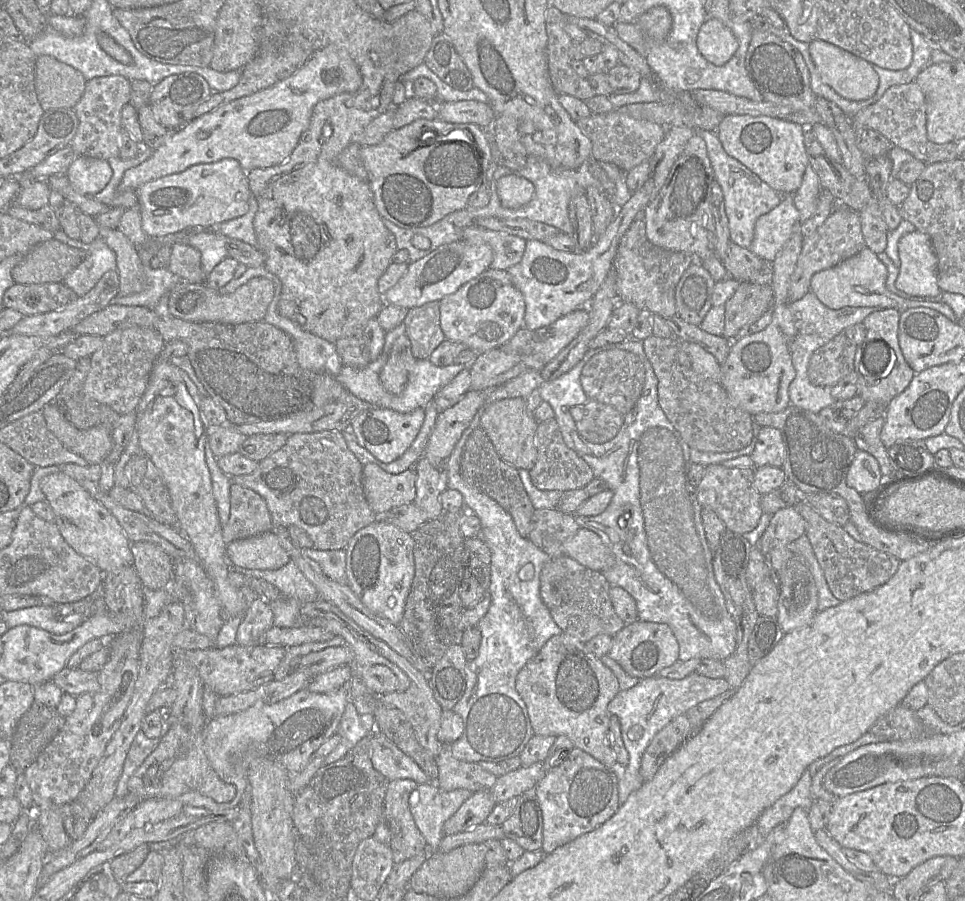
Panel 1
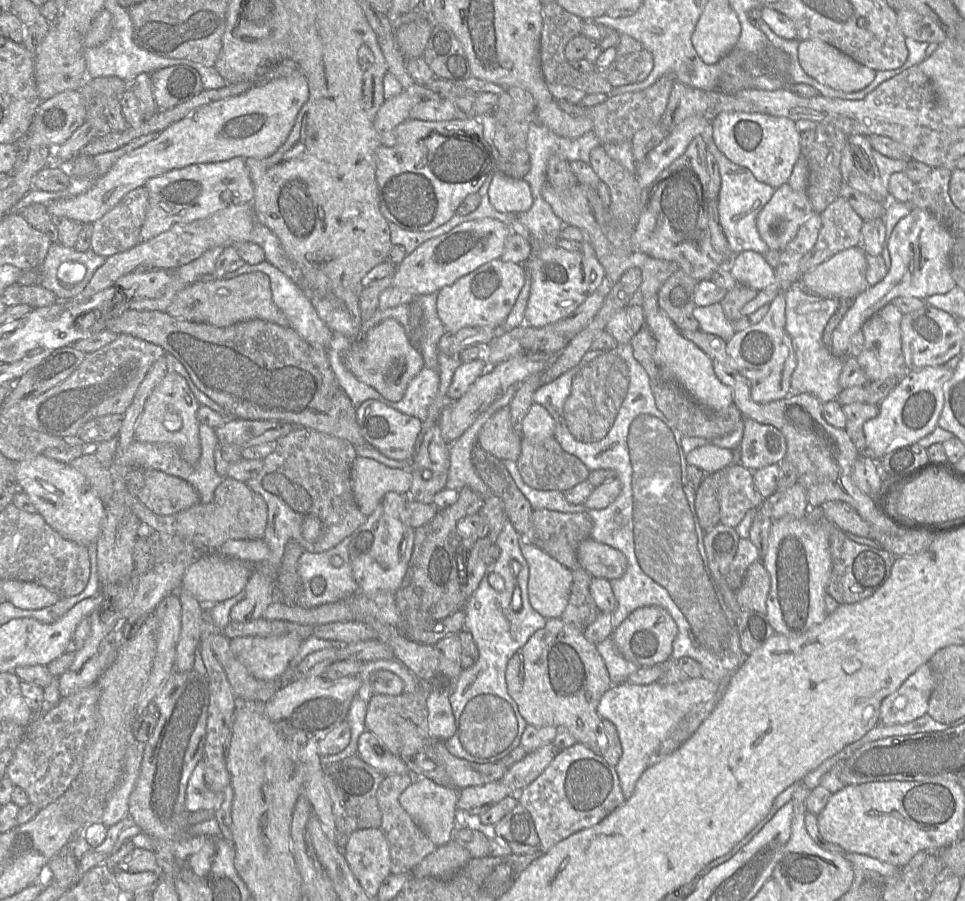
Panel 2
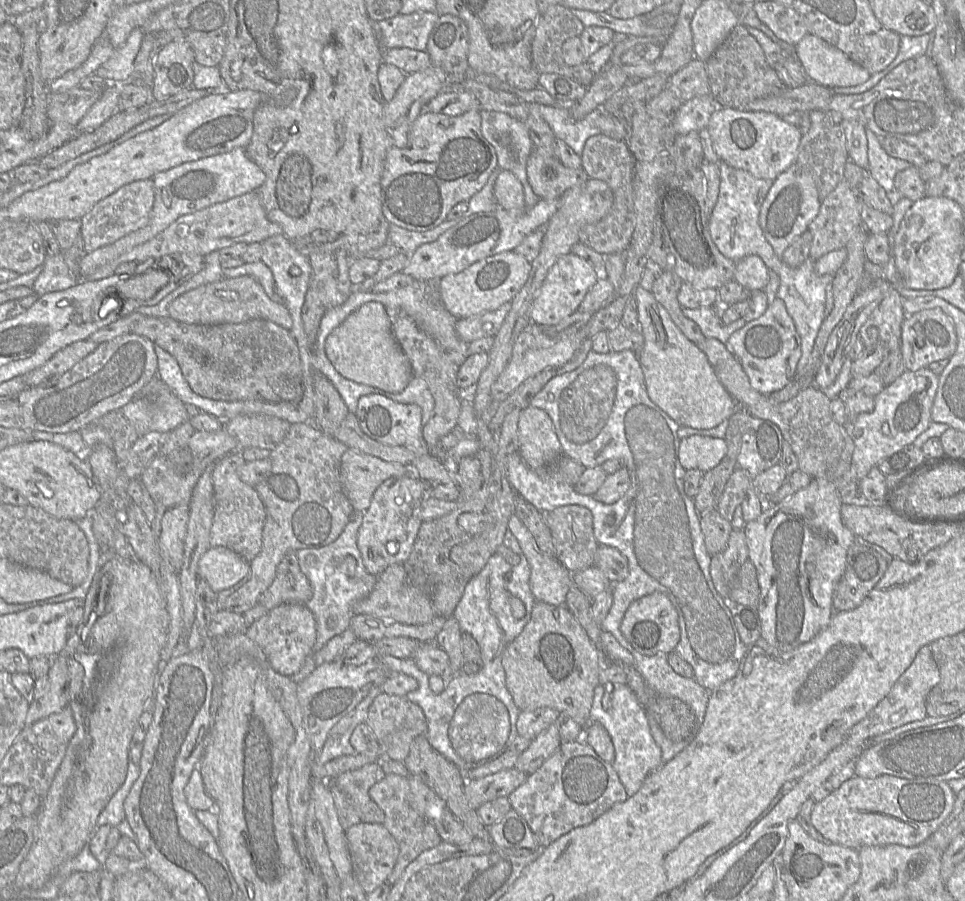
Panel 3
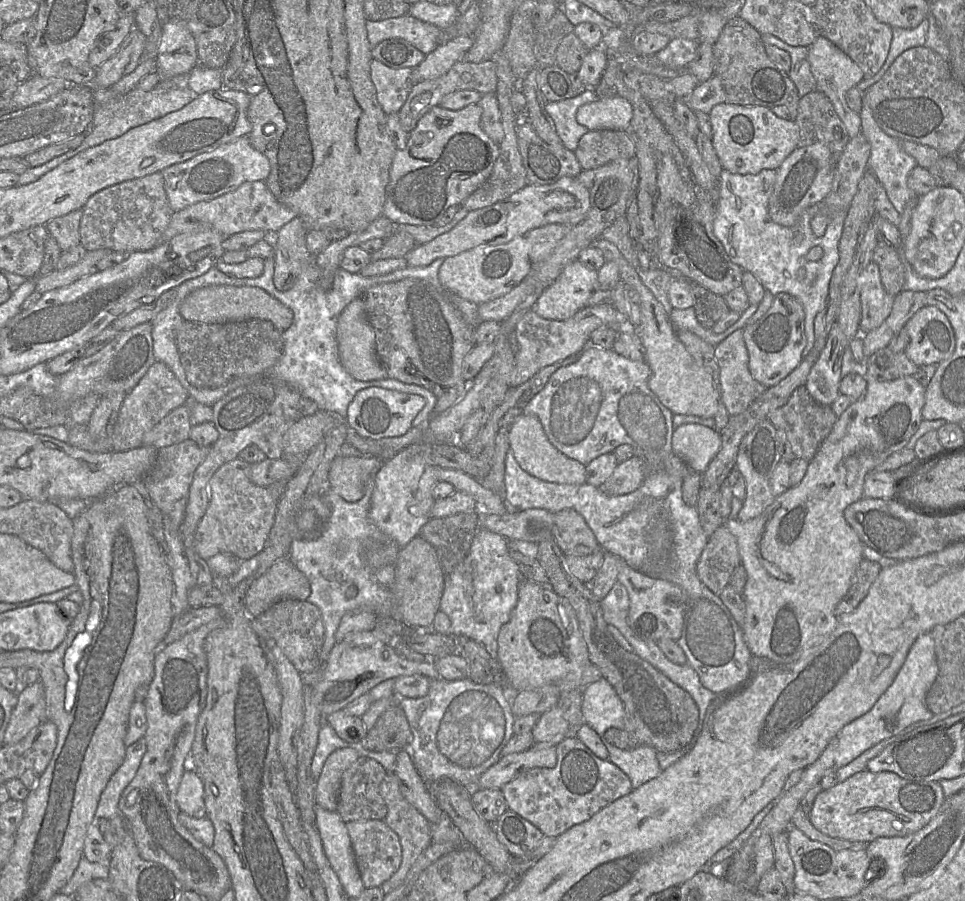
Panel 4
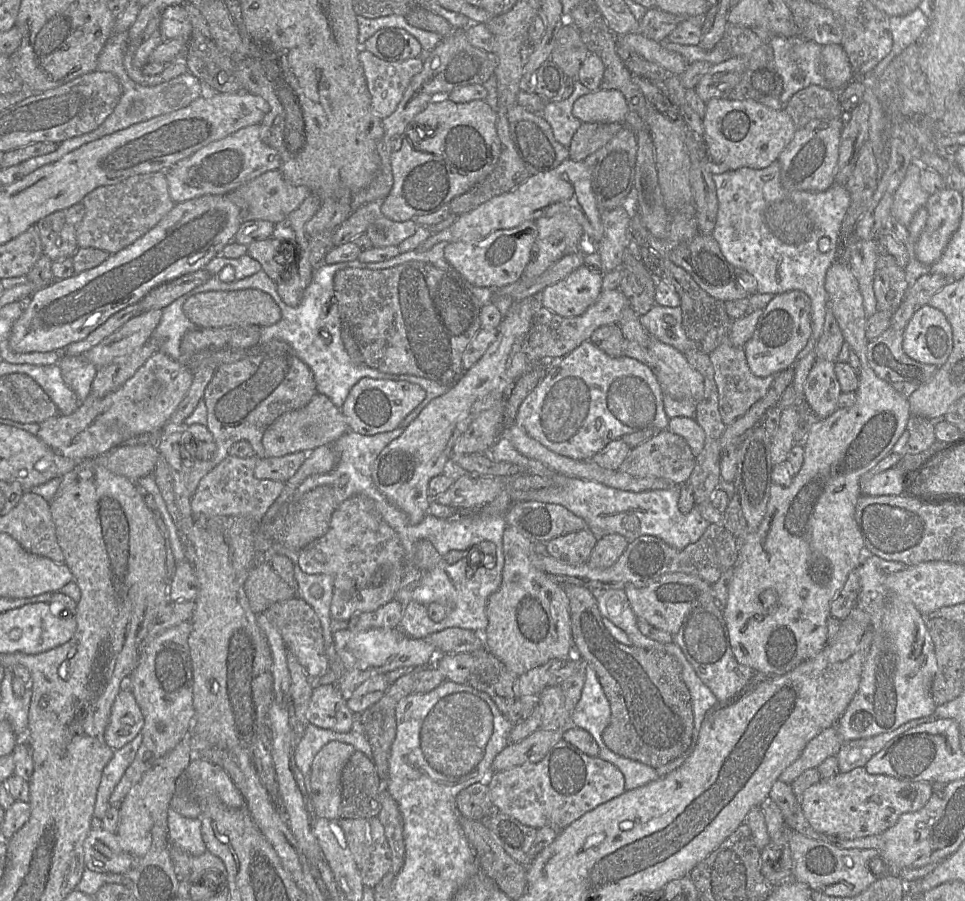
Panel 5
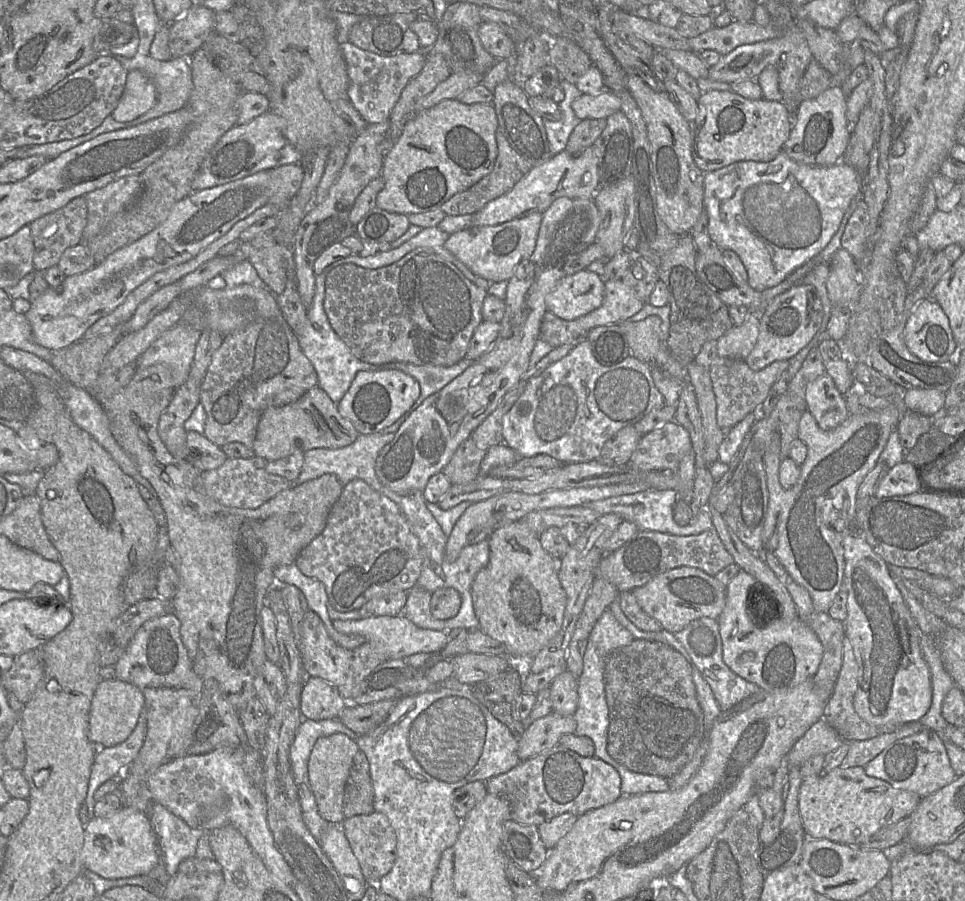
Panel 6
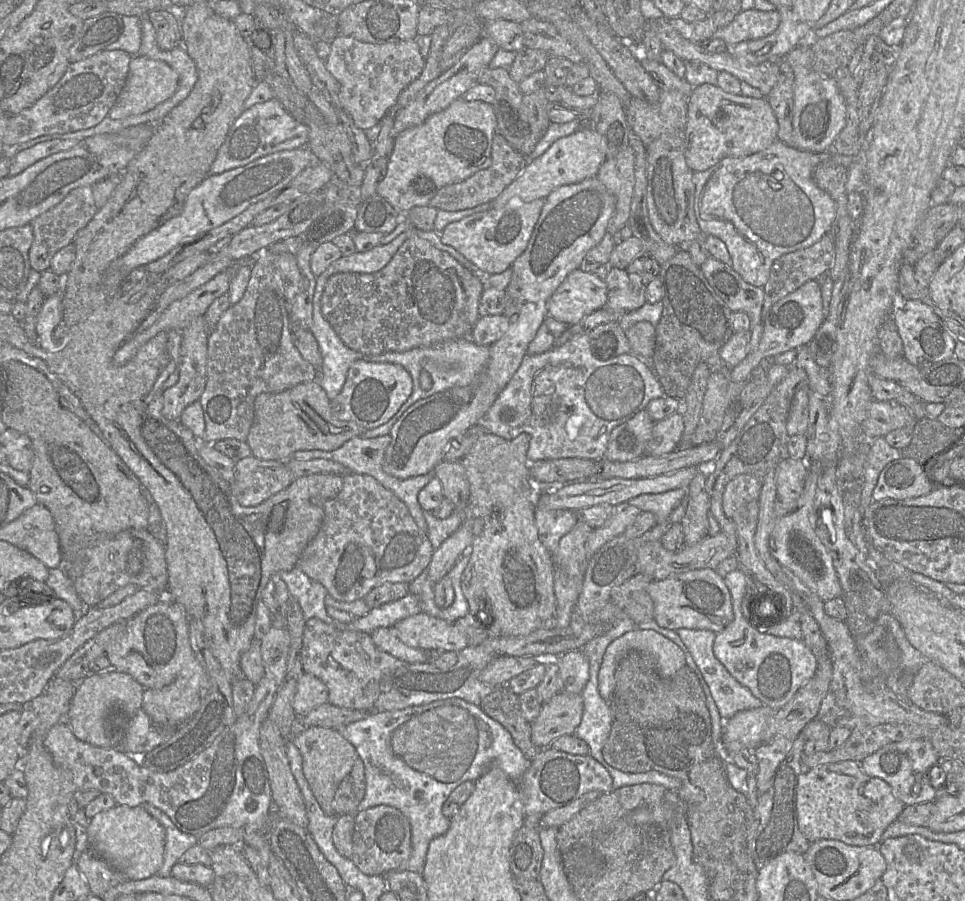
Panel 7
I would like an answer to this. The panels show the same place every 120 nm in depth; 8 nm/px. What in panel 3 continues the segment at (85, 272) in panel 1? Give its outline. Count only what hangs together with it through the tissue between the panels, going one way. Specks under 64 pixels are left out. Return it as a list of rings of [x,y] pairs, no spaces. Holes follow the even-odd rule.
[[[63,252],[47,255],[42,264],[42,271],[33,284],[34,293],[42,296],[77,285],[81,281],[79,260],[69,259]]]

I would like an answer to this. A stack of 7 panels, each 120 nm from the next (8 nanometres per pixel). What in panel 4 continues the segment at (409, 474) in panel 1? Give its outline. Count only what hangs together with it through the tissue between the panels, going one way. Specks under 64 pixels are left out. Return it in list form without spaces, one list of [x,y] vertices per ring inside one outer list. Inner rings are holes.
[[[372,455],[337,456],[330,467],[329,482],[331,489],[347,502],[359,501],[372,476],[382,462]]]

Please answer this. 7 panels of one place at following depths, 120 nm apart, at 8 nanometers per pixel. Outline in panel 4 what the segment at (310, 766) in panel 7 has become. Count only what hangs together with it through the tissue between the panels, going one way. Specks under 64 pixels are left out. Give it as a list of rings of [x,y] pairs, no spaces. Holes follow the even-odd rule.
[[[347,747],[337,749],[327,757],[316,781],[317,806],[336,811],[342,775],[360,756],[355,749]]]

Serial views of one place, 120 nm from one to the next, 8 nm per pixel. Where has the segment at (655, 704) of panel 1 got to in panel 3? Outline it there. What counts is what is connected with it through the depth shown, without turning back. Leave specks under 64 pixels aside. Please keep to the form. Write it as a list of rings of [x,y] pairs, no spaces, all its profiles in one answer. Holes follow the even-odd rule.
[[[599,684],[594,689],[590,716],[591,722],[604,726],[611,737],[615,749],[612,766],[628,797],[633,796],[642,787],[646,777],[662,765],[661,748],[651,734],[645,708],[626,684]]]

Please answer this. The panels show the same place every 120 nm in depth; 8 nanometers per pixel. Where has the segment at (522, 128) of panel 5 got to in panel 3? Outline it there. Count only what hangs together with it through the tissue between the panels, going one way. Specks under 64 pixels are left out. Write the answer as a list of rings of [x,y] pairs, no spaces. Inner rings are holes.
[[[535,149],[528,157],[526,171],[533,192],[545,200],[559,199],[565,191],[589,179],[583,168],[567,168],[558,158],[542,155]]]

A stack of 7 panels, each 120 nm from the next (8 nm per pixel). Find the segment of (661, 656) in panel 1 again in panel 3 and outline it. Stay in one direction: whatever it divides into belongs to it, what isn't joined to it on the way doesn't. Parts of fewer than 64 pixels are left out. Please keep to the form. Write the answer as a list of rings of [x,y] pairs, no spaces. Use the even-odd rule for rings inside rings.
[[[654,592],[633,601],[624,614],[620,630],[632,647],[646,656],[673,652],[680,640],[678,612],[662,592]]]

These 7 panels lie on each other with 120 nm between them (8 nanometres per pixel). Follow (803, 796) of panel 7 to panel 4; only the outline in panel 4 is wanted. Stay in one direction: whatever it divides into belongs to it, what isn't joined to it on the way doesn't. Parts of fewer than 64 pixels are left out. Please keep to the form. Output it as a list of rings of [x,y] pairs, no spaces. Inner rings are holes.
[[[865,769],[820,791],[813,802],[809,819],[815,828],[830,837],[870,843],[879,837],[903,837],[919,831],[938,813],[946,798],[939,781],[909,780],[894,772],[874,773]]]

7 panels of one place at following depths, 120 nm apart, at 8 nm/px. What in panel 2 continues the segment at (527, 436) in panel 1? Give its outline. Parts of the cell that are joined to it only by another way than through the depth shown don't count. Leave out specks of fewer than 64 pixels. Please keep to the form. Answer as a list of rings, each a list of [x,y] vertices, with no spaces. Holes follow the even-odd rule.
[[[509,406],[498,410],[480,429],[478,442],[499,460],[517,461],[522,438],[513,429]]]

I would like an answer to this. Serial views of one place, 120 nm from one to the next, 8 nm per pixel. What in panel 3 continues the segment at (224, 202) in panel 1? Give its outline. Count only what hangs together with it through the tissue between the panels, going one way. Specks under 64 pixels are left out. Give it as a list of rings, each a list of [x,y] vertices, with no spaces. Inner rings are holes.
[[[238,147],[230,152],[183,163],[155,174],[152,179],[155,186],[155,199],[148,224],[81,258],[79,260],[81,280],[84,280],[99,267],[130,251],[135,246],[155,237],[179,217],[213,204],[225,202],[245,193],[256,191],[265,182],[266,176],[260,167],[247,157],[246,149]]]

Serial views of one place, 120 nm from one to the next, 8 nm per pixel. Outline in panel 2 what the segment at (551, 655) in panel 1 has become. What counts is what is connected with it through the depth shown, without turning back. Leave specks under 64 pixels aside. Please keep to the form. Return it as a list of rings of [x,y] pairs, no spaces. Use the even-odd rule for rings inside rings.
[[[560,618],[548,619],[545,626],[537,630],[510,658],[505,677],[508,693],[516,702],[527,724],[536,727],[564,726],[577,742],[588,746],[594,752],[600,754],[605,749],[606,736],[597,706],[602,695],[612,686],[612,682],[596,645],[584,637],[583,631],[564,623]]]

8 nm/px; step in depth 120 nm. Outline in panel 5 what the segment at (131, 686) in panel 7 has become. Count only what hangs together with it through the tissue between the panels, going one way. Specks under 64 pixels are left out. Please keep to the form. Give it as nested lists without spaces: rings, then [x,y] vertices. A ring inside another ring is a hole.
[[[121,689],[111,708],[104,732],[105,742],[113,750],[120,749],[141,732],[143,725],[144,716],[134,694]]]

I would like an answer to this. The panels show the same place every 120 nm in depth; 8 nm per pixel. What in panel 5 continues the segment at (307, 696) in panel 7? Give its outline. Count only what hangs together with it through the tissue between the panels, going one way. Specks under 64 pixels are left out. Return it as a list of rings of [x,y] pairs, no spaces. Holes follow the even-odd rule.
[[[314,684],[307,720],[315,726],[339,733],[351,731],[357,716],[347,706],[346,697],[334,684]]]

